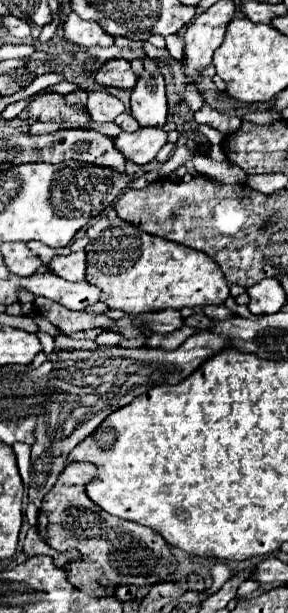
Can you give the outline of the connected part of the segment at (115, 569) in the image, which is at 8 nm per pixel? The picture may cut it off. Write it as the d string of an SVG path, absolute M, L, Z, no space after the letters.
M68 462L52 490L44 496L38 514L38 532L42 540L58 552L76 548L84 560L68 564L68 580L84 590L116 588L122 584L156 584L174 572L174 558L166 540L138 522L128 522L100 510L88 494L86 484L96 476L96 466L90 462Z

